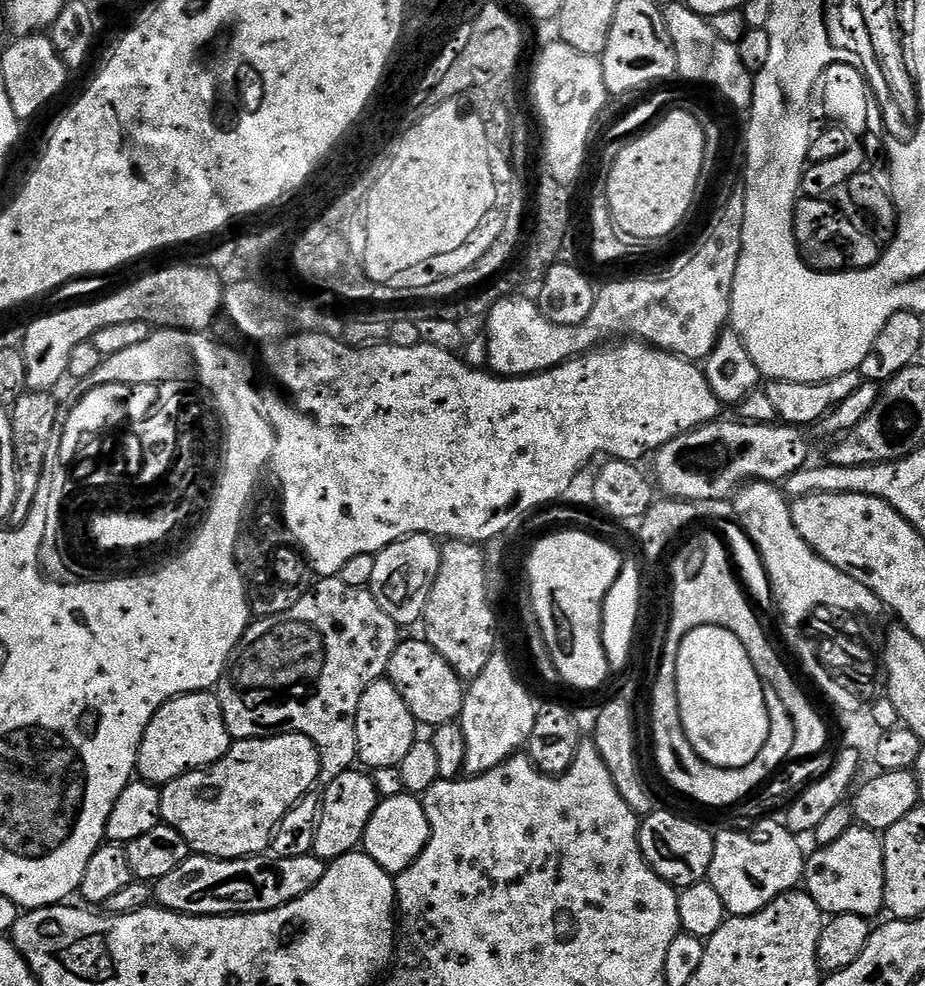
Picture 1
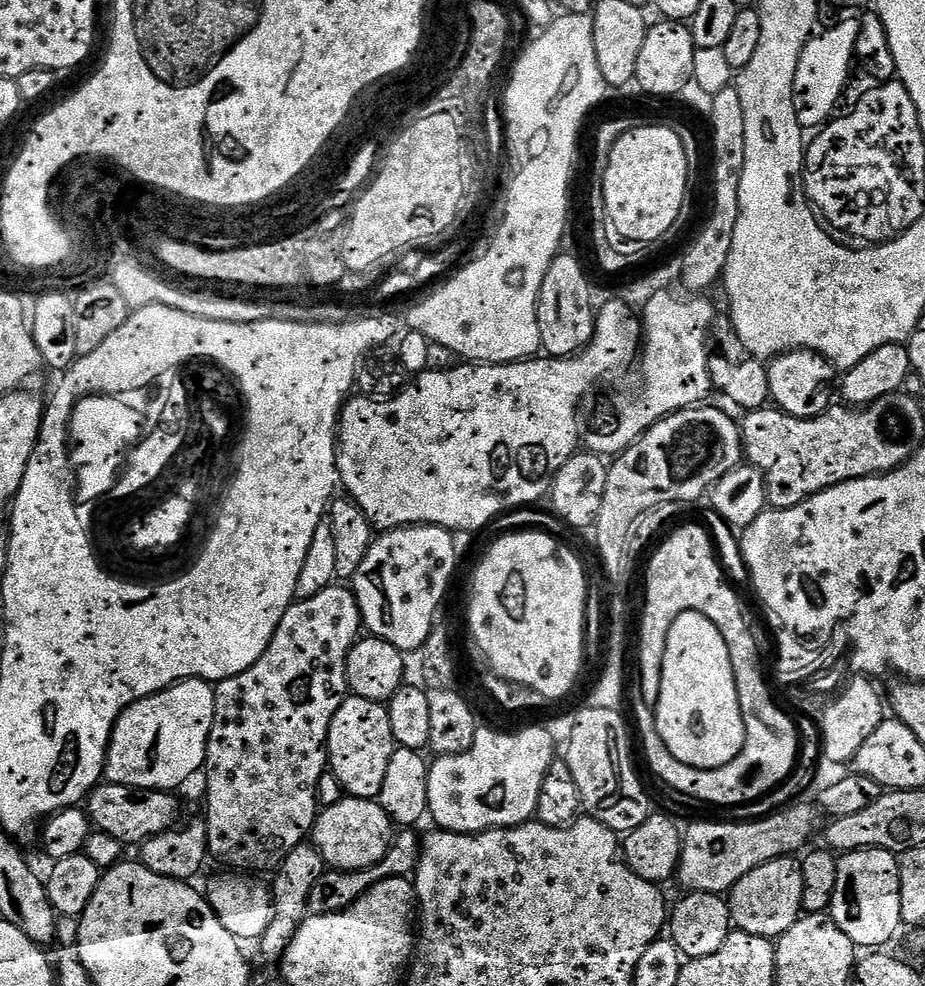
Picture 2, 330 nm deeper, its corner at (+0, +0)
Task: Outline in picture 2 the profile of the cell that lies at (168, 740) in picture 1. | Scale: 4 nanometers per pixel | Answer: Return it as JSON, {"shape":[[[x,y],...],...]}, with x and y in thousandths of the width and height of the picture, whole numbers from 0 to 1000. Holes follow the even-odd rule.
{"shape":[[[197,690],[139,716],[128,728],[121,752],[117,754],[117,774],[112,776],[116,794],[165,801],[190,801],[194,795],[201,794],[215,779],[217,782],[222,778],[223,757],[231,732],[232,715],[234,699],[226,691]]]}

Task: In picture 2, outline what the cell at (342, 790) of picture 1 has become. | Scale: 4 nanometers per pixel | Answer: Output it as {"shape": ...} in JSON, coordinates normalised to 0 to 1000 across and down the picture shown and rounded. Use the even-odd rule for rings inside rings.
{"shape":[[[330,854],[318,858],[318,862],[314,862],[314,866],[309,866],[309,870],[302,880],[298,881],[296,885],[298,894],[293,894],[292,897],[294,916],[296,918],[294,934],[288,943],[288,947],[281,950],[279,954],[281,966],[288,973],[298,976],[306,971],[307,966],[318,951],[320,942],[323,941],[324,936],[334,928],[333,912],[344,895],[344,890],[348,890],[351,882],[350,867],[346,865],[345,860],[337,854]]]}

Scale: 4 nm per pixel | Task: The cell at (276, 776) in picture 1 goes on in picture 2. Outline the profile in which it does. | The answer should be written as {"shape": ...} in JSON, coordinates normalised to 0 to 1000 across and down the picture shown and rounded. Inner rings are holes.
{"shape":[[[109,793],[99,800],[93,812],[93,823],[107,843],[128,850],[135,858],[150,858],[164,848],[185,844],[191,839],[195,815],[182,801],[137,799],[131,795]]]}

